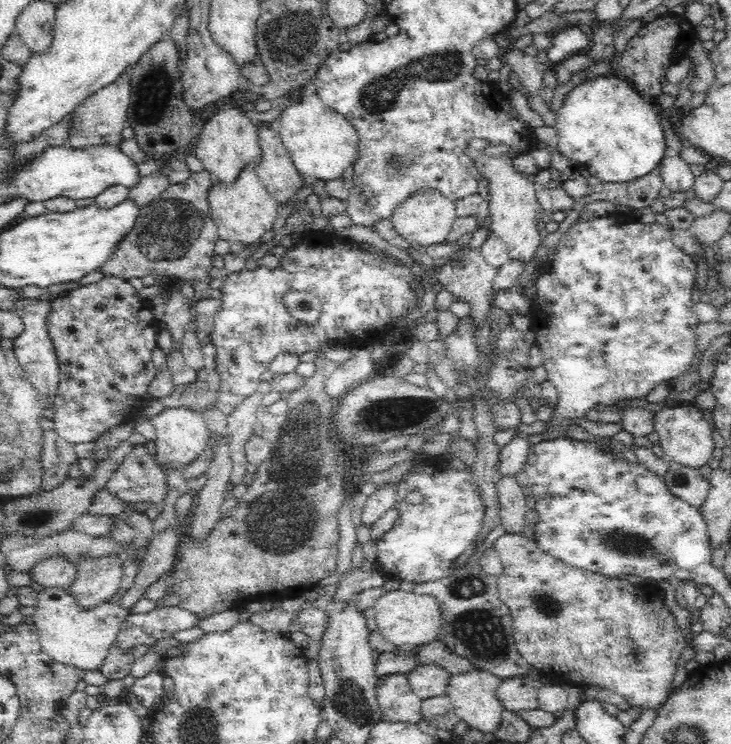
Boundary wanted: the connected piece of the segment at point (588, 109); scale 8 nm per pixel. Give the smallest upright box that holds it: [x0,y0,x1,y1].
[557,73,670,182]

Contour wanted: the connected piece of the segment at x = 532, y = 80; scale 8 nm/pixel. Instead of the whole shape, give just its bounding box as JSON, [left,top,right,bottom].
[503,50,546,94]

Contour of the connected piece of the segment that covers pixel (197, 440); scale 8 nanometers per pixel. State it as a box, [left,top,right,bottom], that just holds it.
[150,406,209,471]

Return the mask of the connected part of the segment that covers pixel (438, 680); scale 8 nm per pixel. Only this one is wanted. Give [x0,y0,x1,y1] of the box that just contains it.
[407,664,451,699]

